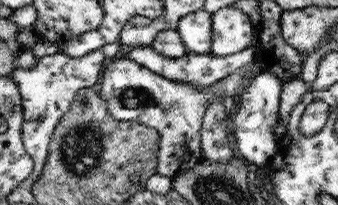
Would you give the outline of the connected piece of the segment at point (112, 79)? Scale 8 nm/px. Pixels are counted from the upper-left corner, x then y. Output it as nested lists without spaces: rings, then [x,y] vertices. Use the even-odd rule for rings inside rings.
[[[124,54],[118,55],[113,62],[106,66],[106,71],[101,80],[101,97],[106,101],[107,109],[110,110],[111,116],[119,121],[139,121],[144,125],[157,129],[161,136],[161,150],[158,152],[158,174],[167,176],[170,182],[174,182],[175,178],[187,171],[192,171],[195,165],[203,160],[202,154],[202,118],[207,114],[207,107],[210,106],[210,100],[215,95],[221,95],[225,98],[227,95],[236,96],[239,92],[239,83],[241,79],[249,79],[250,64],[245,67],[238,68],[237,71],[225,78],[219,80],[216,84],[205,86],[205,88],[195,88],[193,84],[185,84],[185,82],[175,82],[175,80],[167,80],[166,77],[159,76],[158,73],[151,72],[149,68],[145,68],[137,64],[134,60],[129,59]]]

